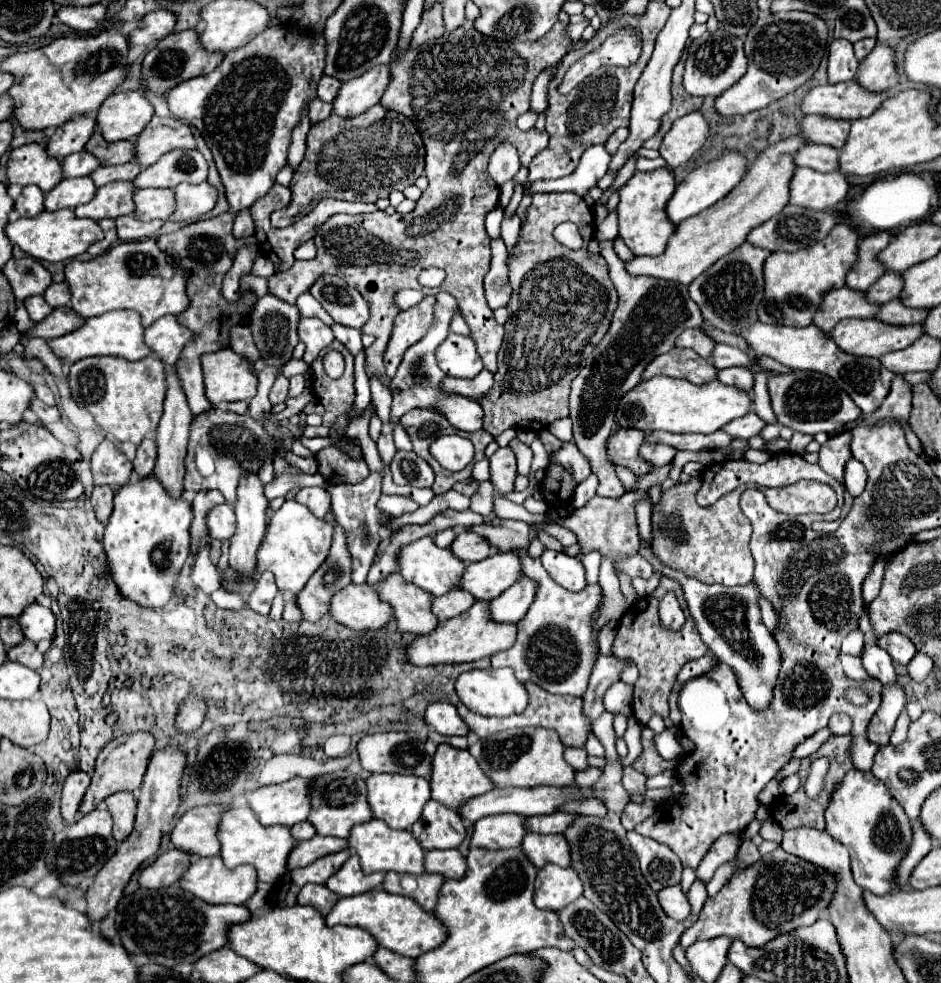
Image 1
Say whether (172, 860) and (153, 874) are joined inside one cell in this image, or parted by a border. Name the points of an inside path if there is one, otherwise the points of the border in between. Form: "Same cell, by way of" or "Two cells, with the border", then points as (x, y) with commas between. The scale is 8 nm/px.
Same cell, by way of (165, 869)

